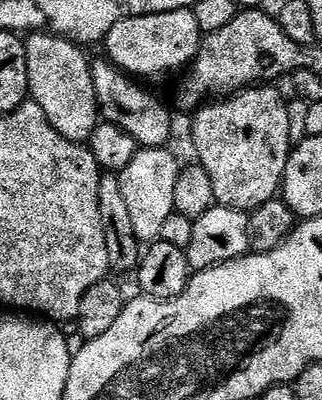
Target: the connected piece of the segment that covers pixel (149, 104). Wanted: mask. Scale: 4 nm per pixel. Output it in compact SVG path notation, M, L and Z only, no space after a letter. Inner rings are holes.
M109 61L104 62L92 64L94 89L104 122L114 123L119 129L130 134L137 142L138 148L165 147L173 135L172 113L151 92L144 91L140 87L142 84L126 75L120 67L114 67Z

